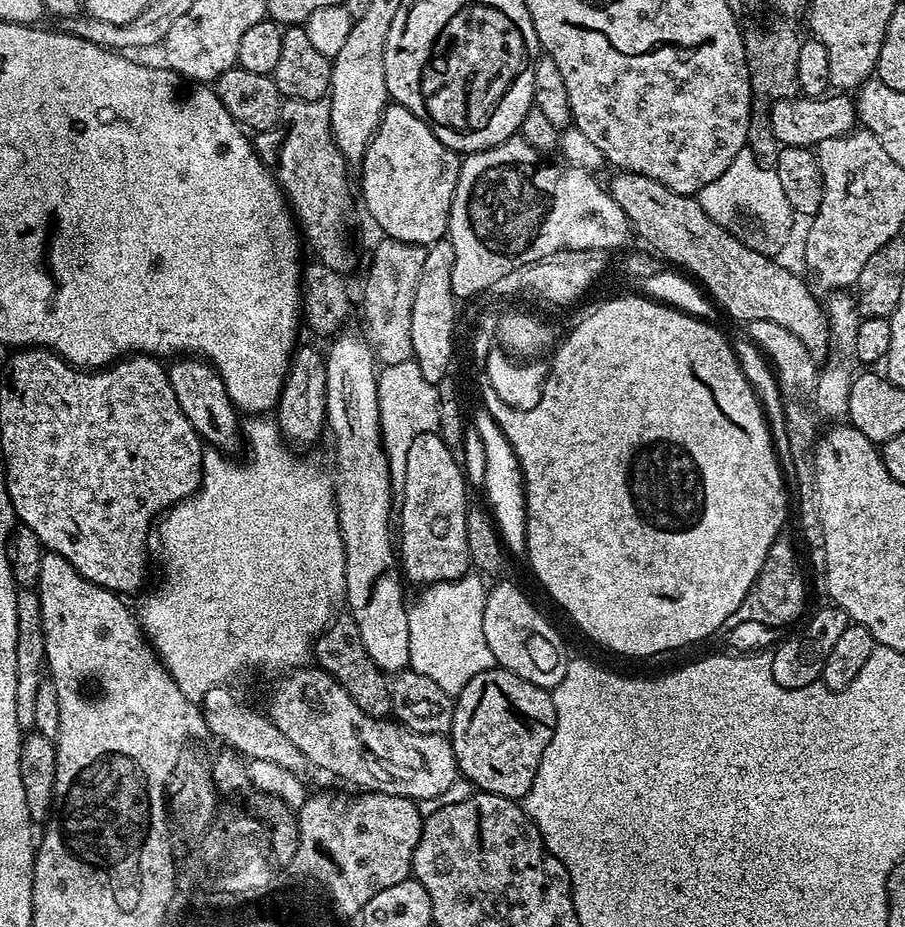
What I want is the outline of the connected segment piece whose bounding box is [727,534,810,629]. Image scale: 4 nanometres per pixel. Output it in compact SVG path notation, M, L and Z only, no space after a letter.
M787 534L777 536L770 546L766 558L762 562L762 570L758 570L758 578L750 586L746 598L742 598L742 606L734 614L730 614L727 622L729 629L740 623L765 624L768 628L780 628L783 624L792 624L804 612L804 603L808 600L809 585L804 585L804 572L800 569L800 556L792 545Z

